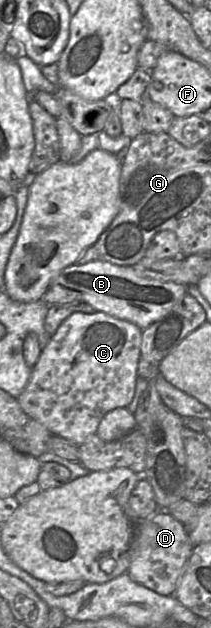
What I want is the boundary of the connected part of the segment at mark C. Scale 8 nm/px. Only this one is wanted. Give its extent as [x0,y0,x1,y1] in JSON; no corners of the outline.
[16,311,142,445]

